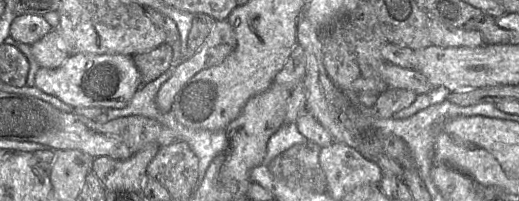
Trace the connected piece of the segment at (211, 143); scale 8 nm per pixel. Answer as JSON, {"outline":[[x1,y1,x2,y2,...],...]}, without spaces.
{"outline":[[178,122,176,134,185,141,199,160,200,182,212,160,228,147,228,137,225,130,191,129]]}

